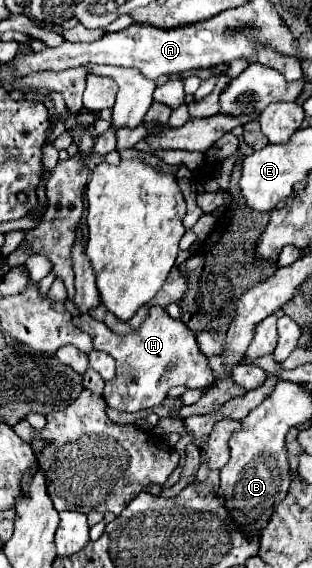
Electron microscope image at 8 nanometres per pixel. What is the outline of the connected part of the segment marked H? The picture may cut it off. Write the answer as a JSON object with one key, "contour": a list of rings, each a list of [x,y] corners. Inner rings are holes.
{"contour":[[[151,306],[143,324],[125,336],[111,332],[103,322],[93,320],[89,314],[73,318],[73,322],[93,338],[95,350],[107,352],[117,362],[117,374],[113,380],[105,382],[103,392],[103,398],[111,408],[139,412],[161,404],[171,386],[205,390],[215,384],[215,374],[209,368],[207,356],[199,352],[195,334],[181,320],[171,318],[163,308]]]}

